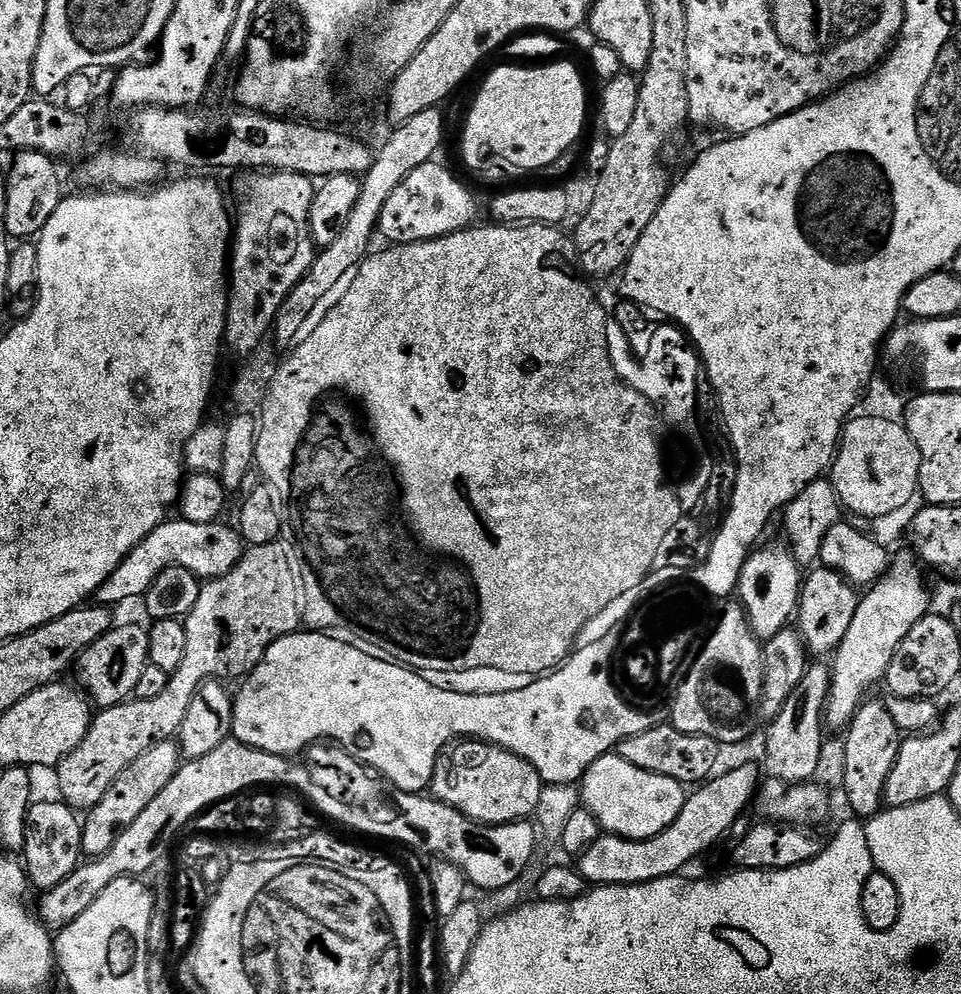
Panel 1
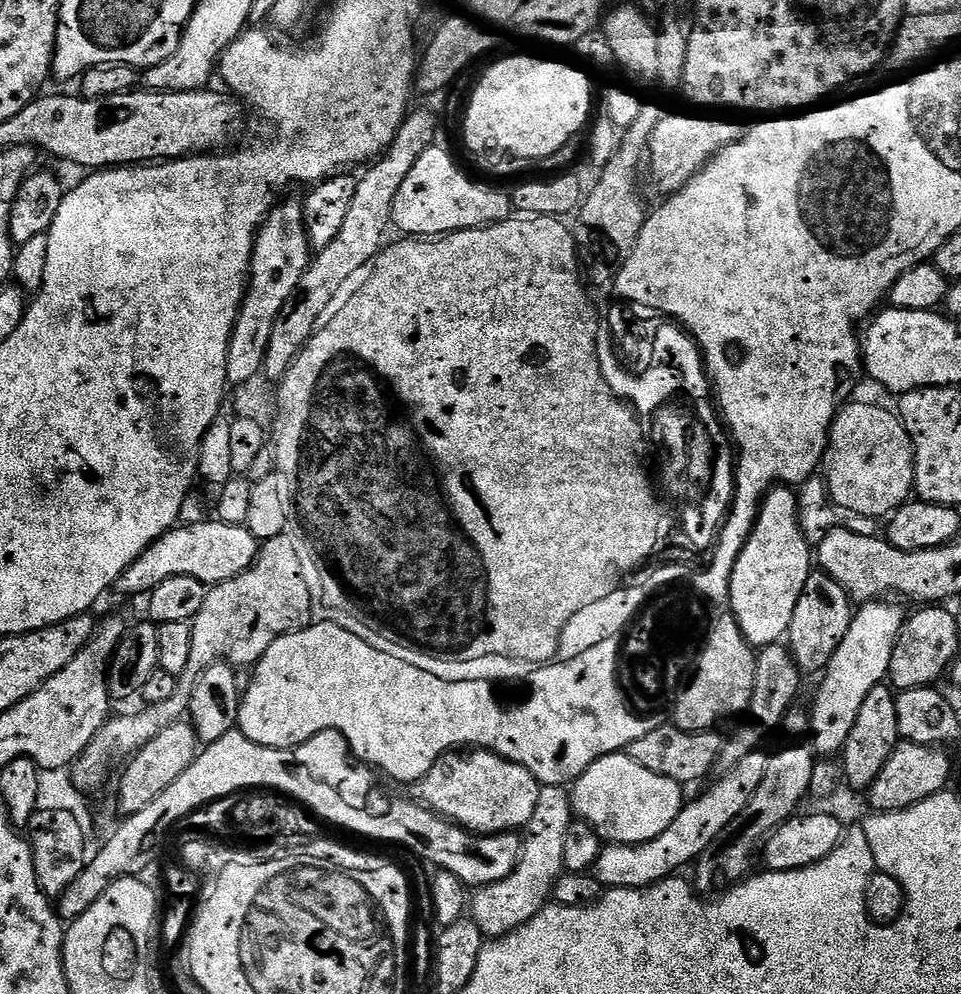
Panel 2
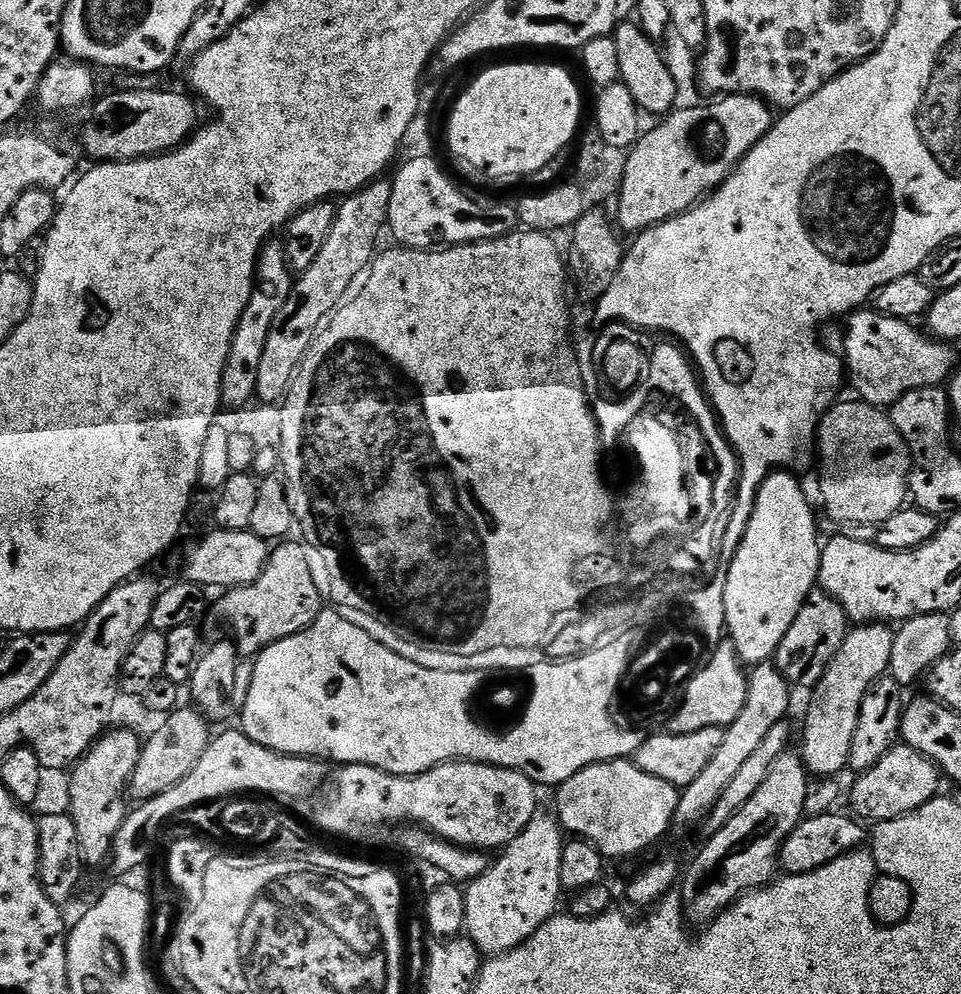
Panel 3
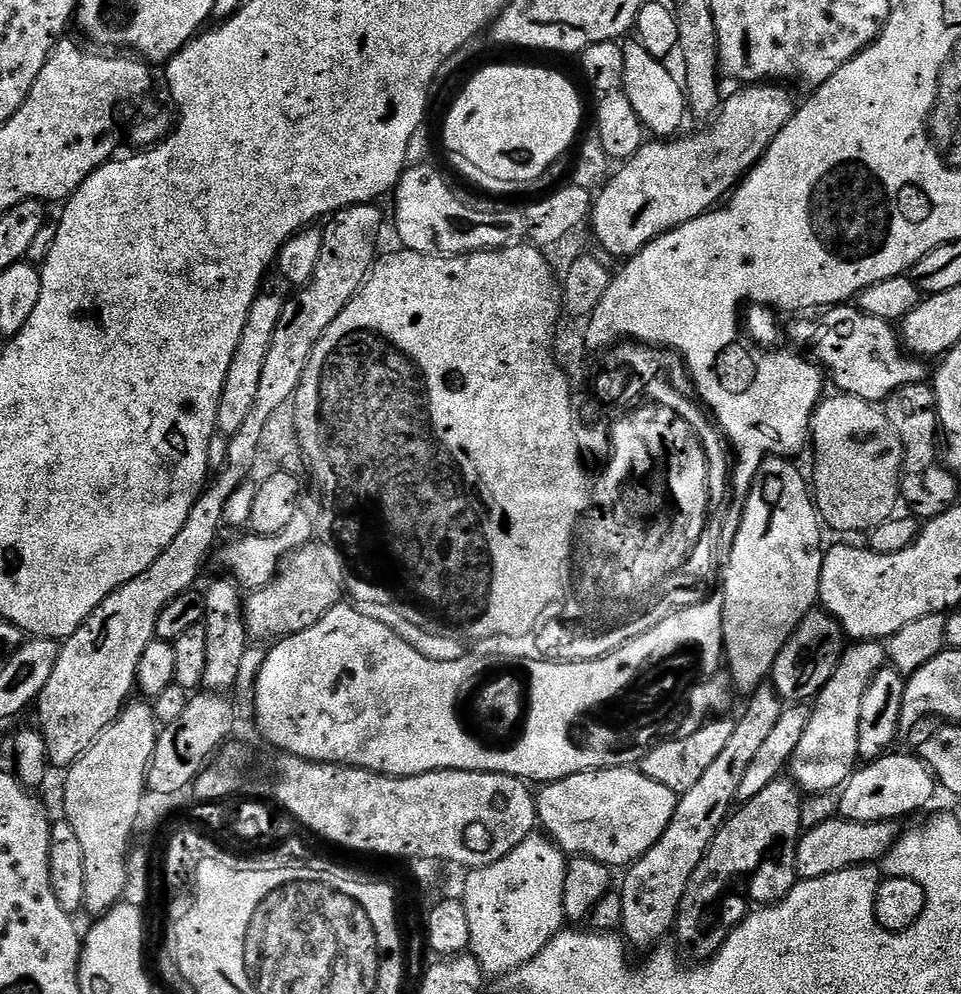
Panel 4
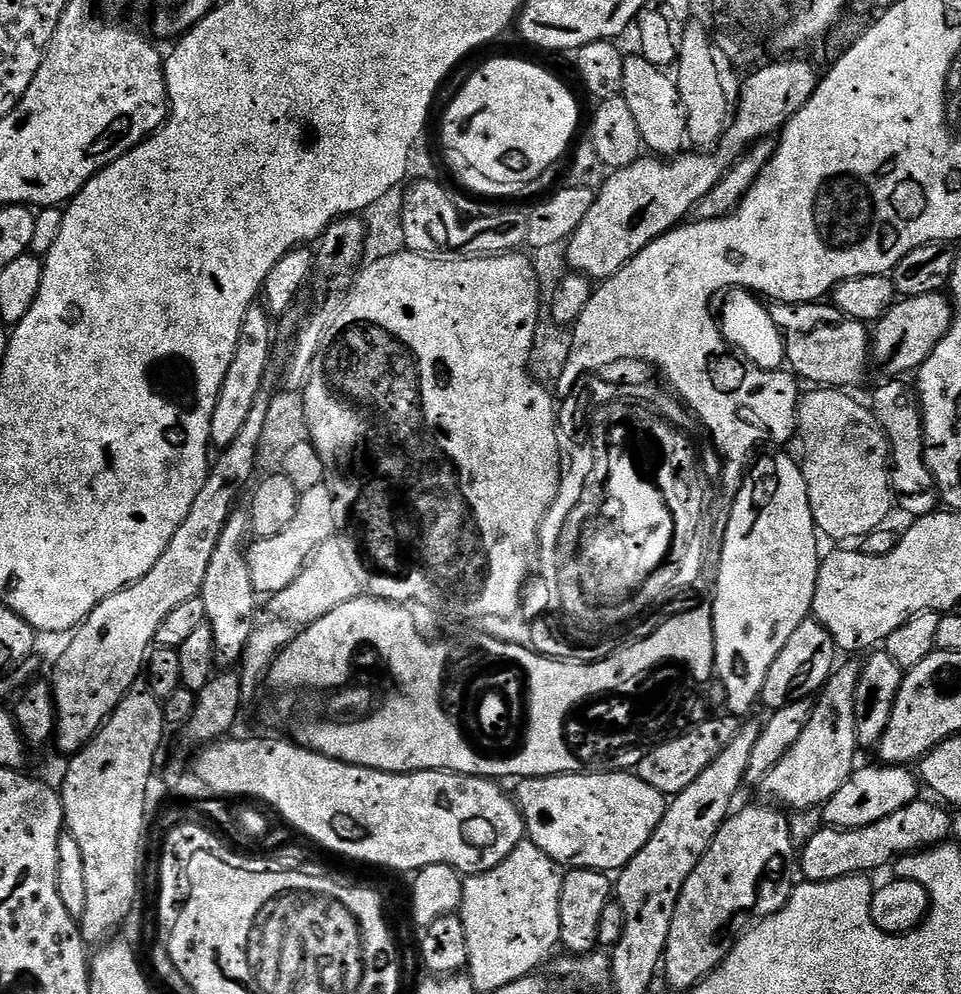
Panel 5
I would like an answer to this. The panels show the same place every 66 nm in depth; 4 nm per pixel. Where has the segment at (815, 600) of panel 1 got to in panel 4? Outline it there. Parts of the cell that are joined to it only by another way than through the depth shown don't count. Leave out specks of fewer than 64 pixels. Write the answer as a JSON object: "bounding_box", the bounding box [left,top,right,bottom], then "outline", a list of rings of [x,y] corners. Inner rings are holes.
{"bounding_box":[770,610,846,702],"outline":[[[813,610],[802,618],[792,637],[782,646],[770,673],[770,683],[784,702],[808,702],[834,674],[846,637],[840,624],[828,612]]]}

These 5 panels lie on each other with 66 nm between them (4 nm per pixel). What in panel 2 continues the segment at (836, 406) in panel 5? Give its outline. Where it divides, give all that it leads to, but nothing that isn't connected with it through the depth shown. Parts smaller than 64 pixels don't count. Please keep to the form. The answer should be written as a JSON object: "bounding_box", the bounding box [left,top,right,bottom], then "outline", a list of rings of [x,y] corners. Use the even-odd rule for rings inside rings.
{"bounding_box":[822,403,916,518],"outline":[[[845,403],[837,412],[828,432],[822,476],[837,509],[845,508],[856,516],[888,518],[909,503],[916,486],[912,439],[895,411],[887,412],[876,404],[852,403]]]}

